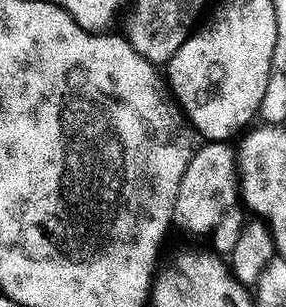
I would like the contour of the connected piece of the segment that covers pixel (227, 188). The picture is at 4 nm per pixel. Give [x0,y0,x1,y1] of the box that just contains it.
[174,143,241,233]

